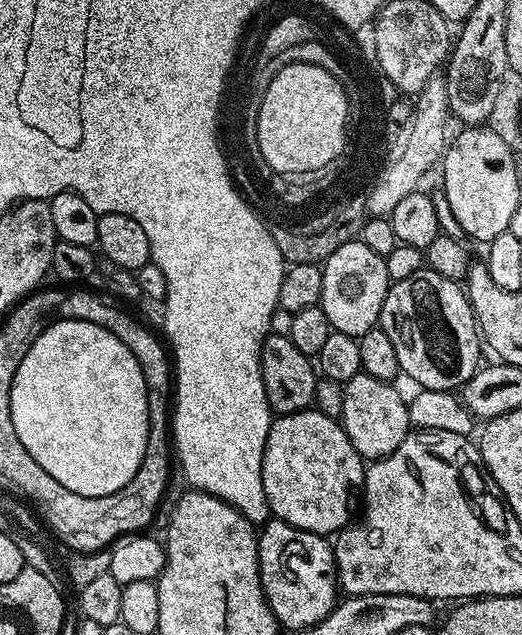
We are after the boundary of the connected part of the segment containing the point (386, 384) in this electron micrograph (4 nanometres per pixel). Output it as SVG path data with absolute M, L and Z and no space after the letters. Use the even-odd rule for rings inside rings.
M360 371L353 379L342 382L345 399L341 406L341 424L349 435L349 443L368 462L388 457L407 438L412 428L408 398L402 397L389 381L373 379L373 375Z

